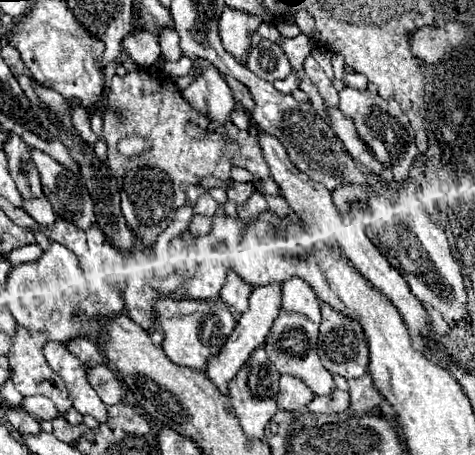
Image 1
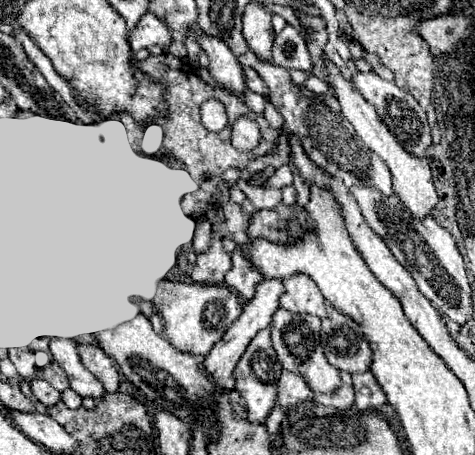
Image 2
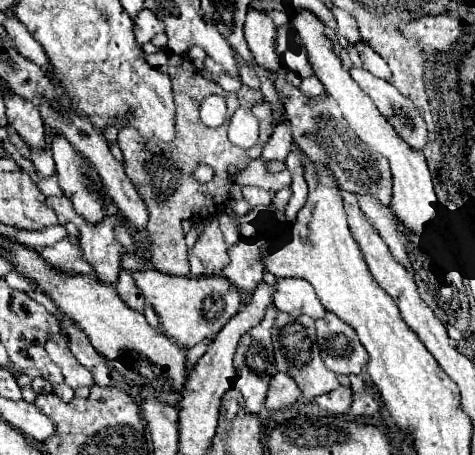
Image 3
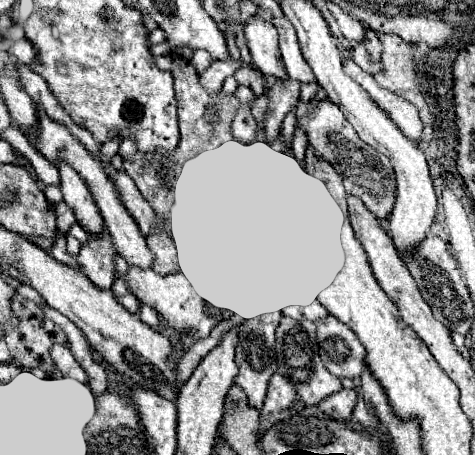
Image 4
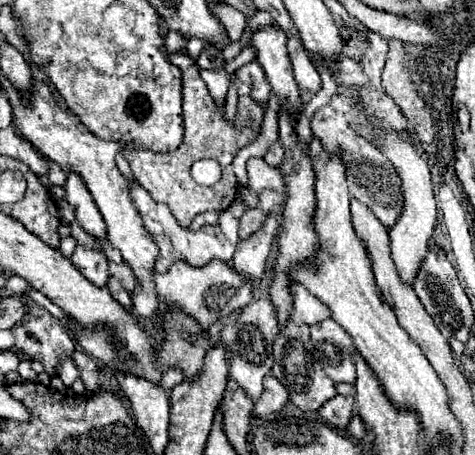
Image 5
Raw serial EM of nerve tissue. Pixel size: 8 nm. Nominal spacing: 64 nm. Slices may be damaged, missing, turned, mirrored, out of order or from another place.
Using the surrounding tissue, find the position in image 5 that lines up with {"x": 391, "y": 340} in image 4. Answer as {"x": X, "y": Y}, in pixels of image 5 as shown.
{"x": 387, "y": 342}

